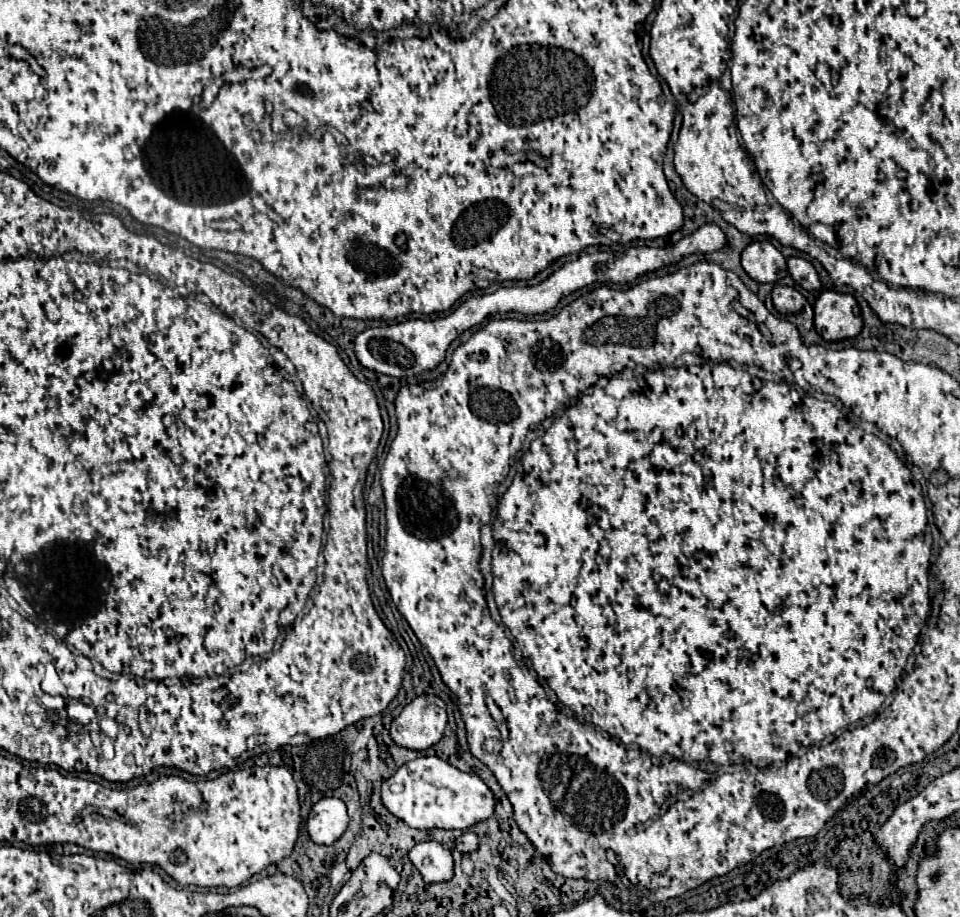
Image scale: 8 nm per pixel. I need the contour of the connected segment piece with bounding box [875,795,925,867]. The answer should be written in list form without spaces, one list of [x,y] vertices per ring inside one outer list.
[[[917,795],[895,809],[895,813],[875,833],[875,839],[901,867],[909,855],[909,849],[917,841],[917,831],[923,825],[925,825],[923,823],[923,795]]]

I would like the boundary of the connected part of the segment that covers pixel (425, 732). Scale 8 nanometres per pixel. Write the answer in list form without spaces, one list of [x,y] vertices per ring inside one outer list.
[[[419,695],[393,719],[389,735],[399,747],[427,749],[443,737],[445,727],[445,703],[437,695]]]

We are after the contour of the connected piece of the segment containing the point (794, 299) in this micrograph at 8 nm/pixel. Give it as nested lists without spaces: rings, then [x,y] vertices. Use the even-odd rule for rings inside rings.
[[[775,285],[773,287],[773,305],[779,313],[787,315],[787,313],[797,313],[803,309],[803,305],[807,303],[807,299],[793,287],[787,287],[787,285]]]

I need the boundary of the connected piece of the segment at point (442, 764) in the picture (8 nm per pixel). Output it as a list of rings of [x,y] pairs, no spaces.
[[[425,755],[401,765],[381,785],[381,801],[397,819],[415,829],[469,829],[493,813],[491,789],[471,773],[463,773],[447,761]]]

